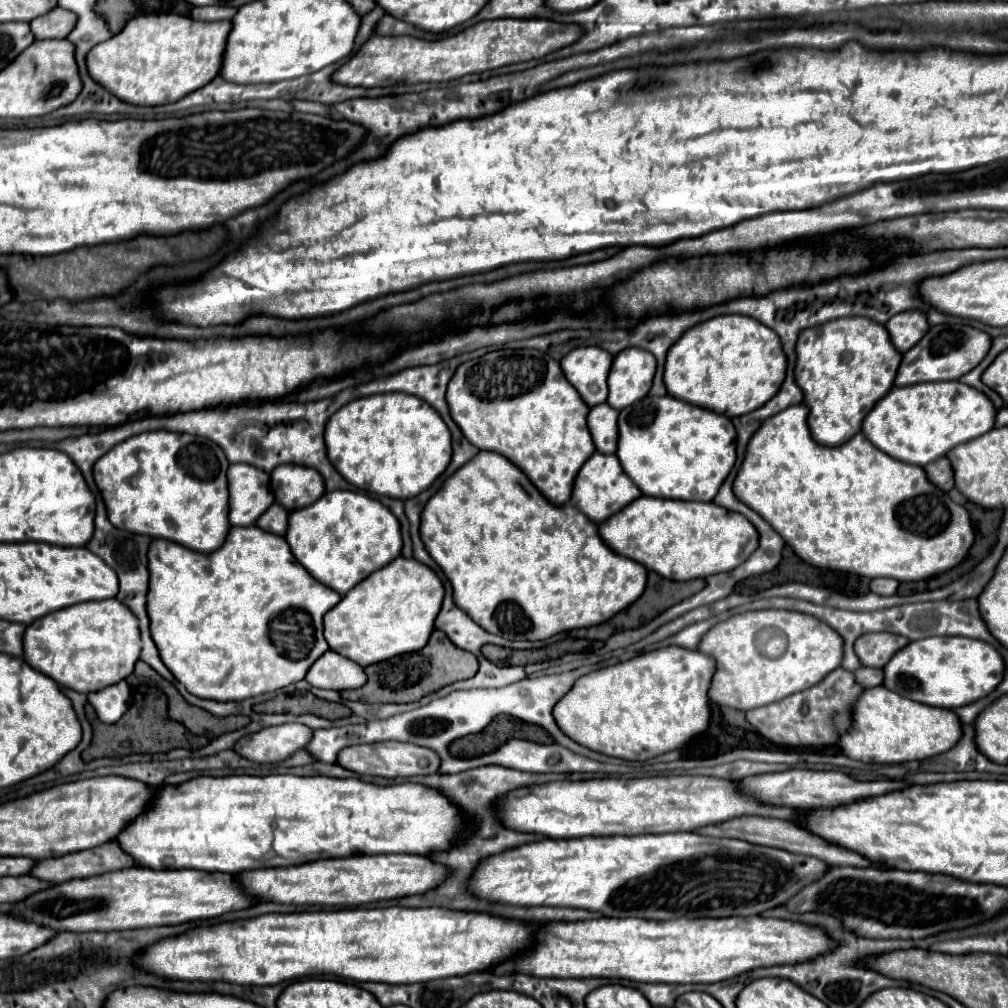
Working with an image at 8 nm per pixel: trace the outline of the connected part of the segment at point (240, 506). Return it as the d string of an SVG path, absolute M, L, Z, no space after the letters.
M233 463L227 471L229 481L229 523L253 525L255 519L273 503L269 475L253 465Z

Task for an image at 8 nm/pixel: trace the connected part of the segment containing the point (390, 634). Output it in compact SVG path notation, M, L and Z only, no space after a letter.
M397 557L355 585L355 589L325 615L325 639L329 649L363 667L419 651L433 631L443 595L445 591L439 577L427 565Z

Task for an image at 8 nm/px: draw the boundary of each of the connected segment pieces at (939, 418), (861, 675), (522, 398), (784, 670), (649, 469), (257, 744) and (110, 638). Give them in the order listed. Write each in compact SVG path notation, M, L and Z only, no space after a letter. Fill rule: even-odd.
M957 381L917 383L909 387L893 387L867 413L861 431L877 449L893 459L925 467L947 455L953 447L993 429L995 413L993 403L969 385Z
M859 667L855 673L855 681L863 687L863 689L869 689L869 687L877 687L883 683L883 669L873 669L873 667Z
M497 349L479 359L471 359L459 365L455 377L449 381L447 403L453 421L477 449L507 457L551 503L563 505L569 501L573 479L581 465L595 453L595 445L587 427L589 405L583 403L575 387L565 379L553 357L537 349Z
M763 609L763 611L747 611L733 615L711 627L711 633L703 637L703 645L699 651L715 659L715 673L709 687L709 699L717 705L725 705L739 711L749 711L755 707L763 707L775 701L781 701L797 691L803 691L811 685L817 685L827 673L841 665L843 657L843 639L823 621L813 615L805 615L799 611L785 609ZM785 639L785 651L779 653L777 641Z
M671 395L645 397L619 413L617 457L643 495L713 501L735 465L735 427L729 417L695 407Z
M301 723L265 727L241 737L233 745L233 751L255 763L275 763L303 749L303 745L311 739L311 733L313 731Z
M117 599L87 601L59 609L27 625L27 633L23 635L23 661L29 663L33 669L41 671L43 675L51 677L57 685L75 689L79 693L91 693L103 689L131 675L133 665L139 659L139 653L141 653L141 639L137 617Z

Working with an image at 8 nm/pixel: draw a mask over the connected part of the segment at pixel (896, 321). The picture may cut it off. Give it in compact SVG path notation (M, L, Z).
M903 311L895 317L891 317L885 323L889 335L891 335L891 343L895 345L895 349L899 353L907 353L911 347L915 347L923 335L929 331L927 319L921 311Z

